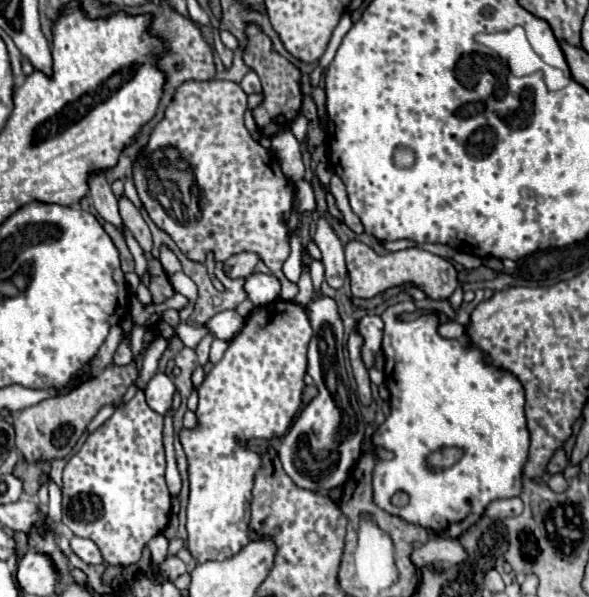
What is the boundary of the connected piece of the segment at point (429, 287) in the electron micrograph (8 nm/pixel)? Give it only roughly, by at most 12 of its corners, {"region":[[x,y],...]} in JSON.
{"region":[[350,240],[352,296],[374,298],[414,284],[450,300],[456,268],[420,248],[380,256]]}

